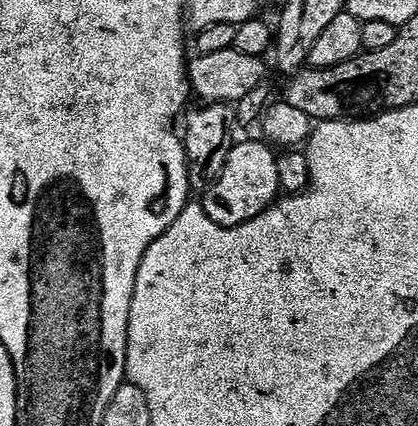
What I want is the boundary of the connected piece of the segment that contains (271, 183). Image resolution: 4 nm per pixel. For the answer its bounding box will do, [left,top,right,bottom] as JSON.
[200,140,280,228]

